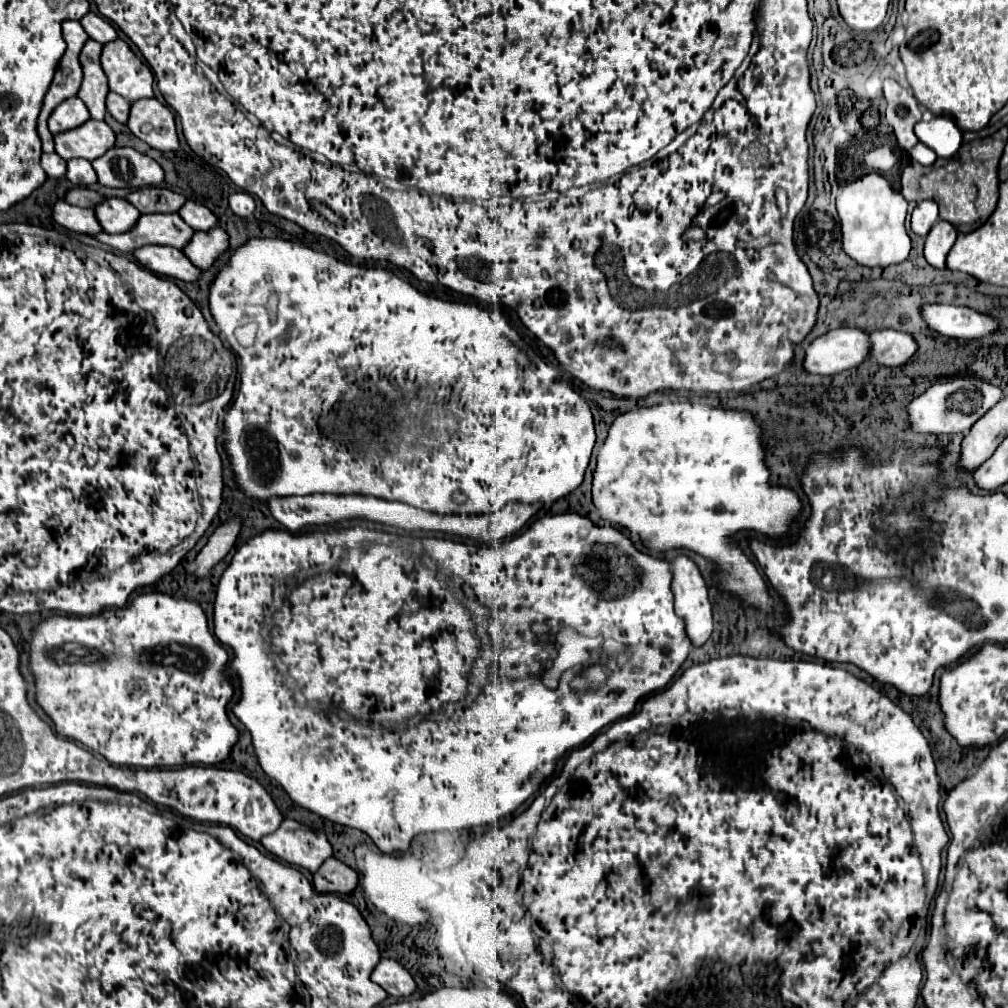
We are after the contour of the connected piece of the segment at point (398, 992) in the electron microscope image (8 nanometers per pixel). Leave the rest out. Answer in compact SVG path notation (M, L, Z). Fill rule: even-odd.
M380 959L370 979L378 983L388 995L394 995L394 997L408 997L416 989L412 975L394 959Z

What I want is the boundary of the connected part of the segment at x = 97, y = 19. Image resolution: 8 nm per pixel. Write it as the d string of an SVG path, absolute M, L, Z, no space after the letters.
M86 13L82 19L80 19L80 25L84 27L84 31L88 33L90 39L94 41L100 41L100 43L108 43L108 41L114 41L116 39L116 31L114 27L100 15L96 13Z

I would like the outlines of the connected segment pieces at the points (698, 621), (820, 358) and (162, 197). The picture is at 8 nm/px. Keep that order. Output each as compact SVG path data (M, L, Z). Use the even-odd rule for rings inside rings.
M684 555L674 561L672 591L676 599L676 615L684 619L692 647L702 647L712 635L712 605L698 567Z
M838 327L816 337L804 357L804 369L816 375L836 375L858 367L870 353L868 333L856 327Z
M142 187L126 195L140 213L176 213L184 205L184 197L166 187Z

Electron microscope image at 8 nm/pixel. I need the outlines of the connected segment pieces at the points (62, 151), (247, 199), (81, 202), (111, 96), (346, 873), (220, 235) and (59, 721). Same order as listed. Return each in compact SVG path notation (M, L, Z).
M88 119L76 129L54 135L56 153L66 161L72 157L94 161L96 157L104 155L110 147L114 147L114 141L114 131L104 121L96 119Z
M232 193L228 197L228 205L230 209L238 215L238 217L248 217L254 213L254 199L248 193Z
M72 187L70 191L66 191L64 201L70 205L78 205L78 207L94 207L102 201L104 197L98 195L96 191L88 189L88 187Z
M108 93L108 97L106 97L106 111L108 111L118 123L126 123L128 105L130 105L130 101L124 101L124 99L122 99L120 95L116 95L116 93Z
M328 857L314 873L312 883L320 893L350 893L358 883L358 873L336 857Z
M212 227L208 231L196 231L192 239L186 243L182 253L190 259L198 269L208 269L214 261L228 249L228 235L220 227Z
M142 593L134 597L132 603L122 609L104 609L102 613L90 615L90 617L52 615L34 627L32 639L30 639L30 657L28 657L28 669L34 675L36 703L54 721L58 735L86 745L88 749L92 749L94 753L100 753L106 761L114 765L144 767L144 769L182 767L182 765L208 767L208 765L222 763L230 757L232 747L238 743L238 729L230 723L226 713L226 707L234 695L234 685L230 675L226 673L226 665L228 665L228 651L210 633L208 617L206 617L206 611L200 607L200 603L186 597L178 599L166 593Z

